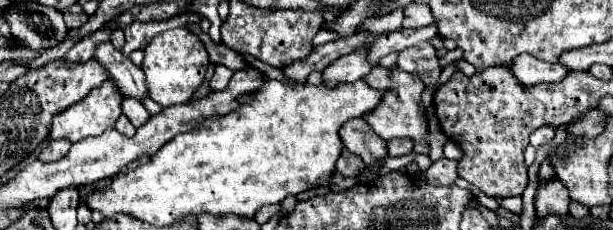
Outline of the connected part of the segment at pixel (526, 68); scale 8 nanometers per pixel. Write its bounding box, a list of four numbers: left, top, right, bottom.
[509,53,569,87]

